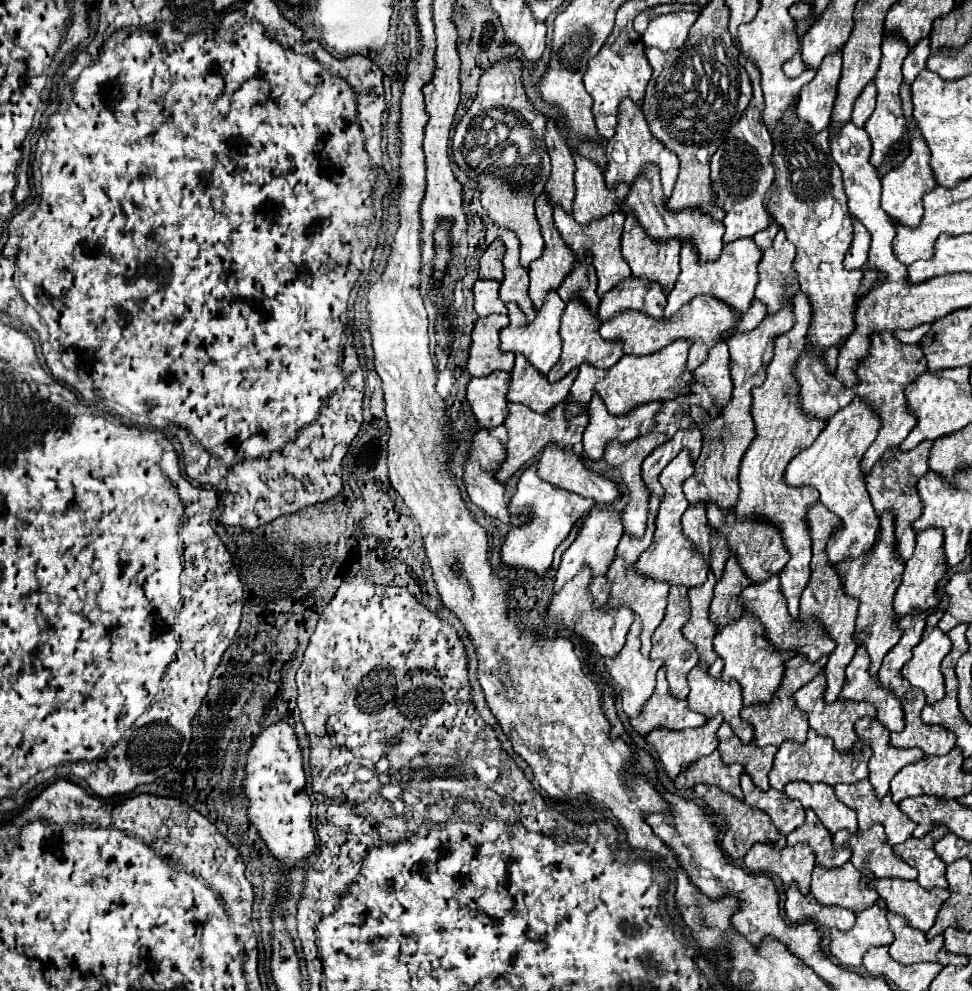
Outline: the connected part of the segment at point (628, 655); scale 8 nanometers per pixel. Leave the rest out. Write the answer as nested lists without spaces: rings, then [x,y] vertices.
[[[639,615],[633,617],[633,625],[627,633],[627,643],[623,645],[623,649],[619,651],[619,655],[615,659],[605,659],[607,661],[607,669],[611,673],[611,681],[613,685],[617,685],[617,689],[621,689],[621,705],[623,705],[623,711],[629,715],[629,717],[635,717],[639,715],[643,703],[653,695],[653,689],[655,689],[655,673],[657,669],[663,665],[663,661],[655,659],[651,661],[649,657],[643,657],[641,655],[641,619]]]

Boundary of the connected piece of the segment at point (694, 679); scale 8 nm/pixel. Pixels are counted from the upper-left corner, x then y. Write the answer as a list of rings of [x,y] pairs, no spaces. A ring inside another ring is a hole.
[[[697,663],[695,669],[689,673],[689,703],[691,709],[713,717],[721,713],[727,723],[731,723],[731,729],[735,735],[741,739],[741,743],[749,743],[753,739],[753,725],[743,721],[739,717],[739,709],[743,707],[743,697],[741,697],[741,685],[731,679],[715,679],[709,675],[709,665],[707,663]]]

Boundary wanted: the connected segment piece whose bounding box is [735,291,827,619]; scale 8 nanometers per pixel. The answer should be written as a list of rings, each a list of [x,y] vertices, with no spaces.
[[[799,291],[793,299],[793,315],[795,323],[793,327],[779,335],[775,339],[775,353],[773,359],[767,365],[767,379],[763,381],[761,387],[753,389],[753,419],[755,419],[755,431],[757,437],[753,439],[751,447],[747,449],[743,461],[741,461],[741,471],[739,471],[739,501],[735,505],[739,517],[747,515],[757,515],[769,519],[773,525],[779,527],[783,533],[787,551],[791,553],[791,561],[787,567],[781,571],[781,591],[787,597],[789,611],[793,619],[799,617],[799,597],[809,581],[809,561],[811,561],[811,537],[807,535],[807,523],[805,523],[805,513],[811,503],[819,499],[819,491],[813,487],[791,487],[783,479],[783,467],[799,453],[803,447],[811,445],[817,437],[819,431],[827,425],[825,419],[817,419],[811,415],[803,415],[801,411],[801,395],[799,395],[799,381],[795,379],[795,367],[803,351],[807,351],[807,331],[811,325],[811,303],[807,293]]]

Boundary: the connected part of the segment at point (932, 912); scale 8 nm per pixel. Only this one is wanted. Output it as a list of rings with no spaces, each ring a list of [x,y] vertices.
[[[875,879],[873,887],[885,899],[887,909],[903,915],[909,925],[929,931],[935,923],[939,907],[949,897],[949,889],[923,889],[917,879]]]

